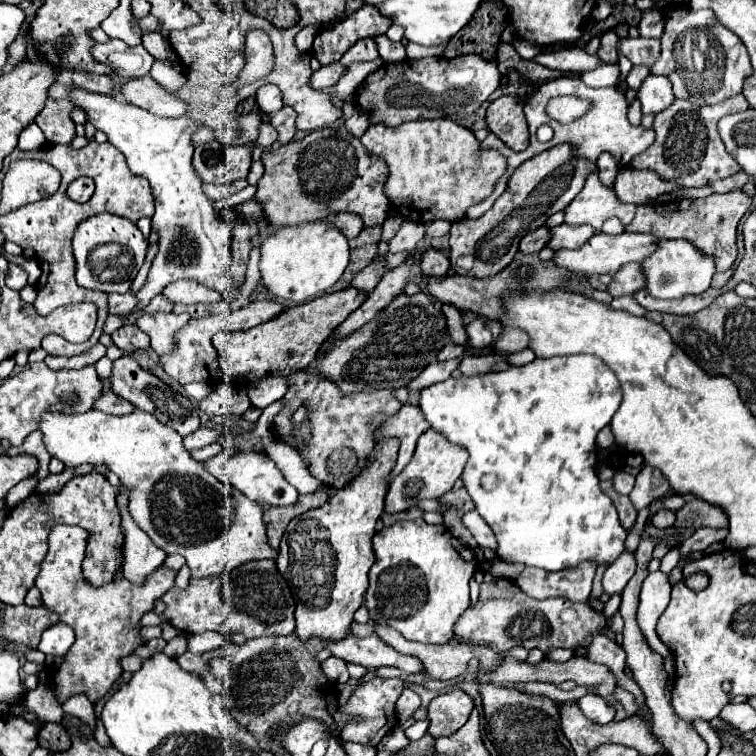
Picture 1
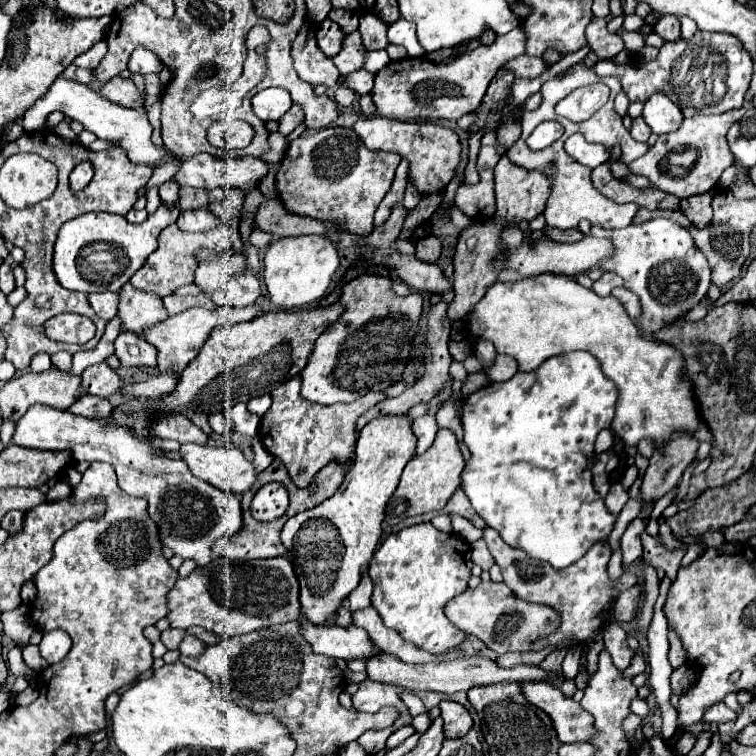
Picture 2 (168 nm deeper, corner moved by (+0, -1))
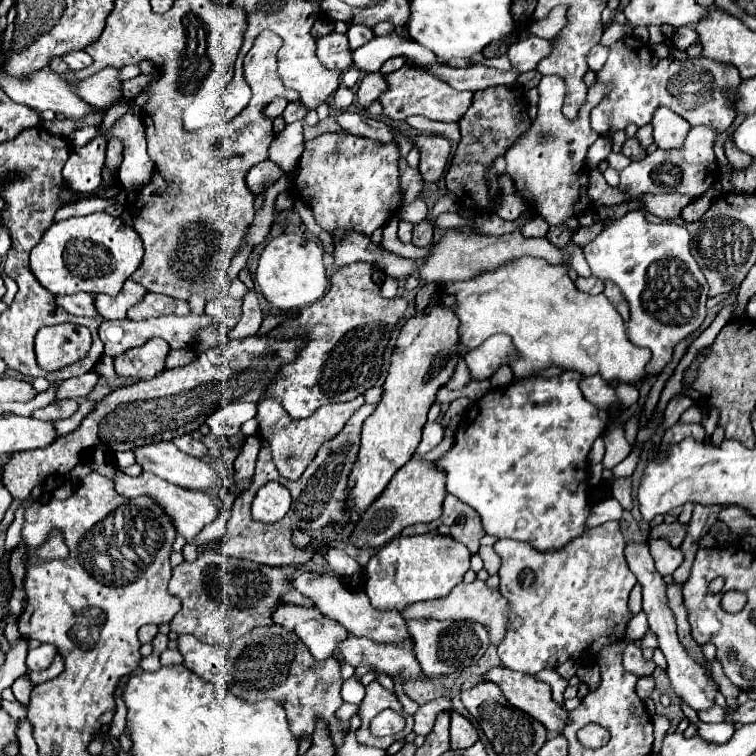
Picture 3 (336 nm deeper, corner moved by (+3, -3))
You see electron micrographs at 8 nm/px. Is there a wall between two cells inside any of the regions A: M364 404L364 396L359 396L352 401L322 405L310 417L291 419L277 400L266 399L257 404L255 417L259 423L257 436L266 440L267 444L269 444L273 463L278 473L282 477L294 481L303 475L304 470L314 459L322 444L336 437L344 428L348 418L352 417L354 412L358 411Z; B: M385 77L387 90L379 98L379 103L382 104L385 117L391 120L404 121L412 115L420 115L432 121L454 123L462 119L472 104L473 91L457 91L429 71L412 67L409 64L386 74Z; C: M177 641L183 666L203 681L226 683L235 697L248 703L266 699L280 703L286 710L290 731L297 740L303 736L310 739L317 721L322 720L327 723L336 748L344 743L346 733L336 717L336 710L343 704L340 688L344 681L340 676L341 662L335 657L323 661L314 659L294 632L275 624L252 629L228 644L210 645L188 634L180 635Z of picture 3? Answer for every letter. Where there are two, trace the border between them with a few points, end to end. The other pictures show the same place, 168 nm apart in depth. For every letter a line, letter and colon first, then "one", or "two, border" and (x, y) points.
A: one
B: one
C: one

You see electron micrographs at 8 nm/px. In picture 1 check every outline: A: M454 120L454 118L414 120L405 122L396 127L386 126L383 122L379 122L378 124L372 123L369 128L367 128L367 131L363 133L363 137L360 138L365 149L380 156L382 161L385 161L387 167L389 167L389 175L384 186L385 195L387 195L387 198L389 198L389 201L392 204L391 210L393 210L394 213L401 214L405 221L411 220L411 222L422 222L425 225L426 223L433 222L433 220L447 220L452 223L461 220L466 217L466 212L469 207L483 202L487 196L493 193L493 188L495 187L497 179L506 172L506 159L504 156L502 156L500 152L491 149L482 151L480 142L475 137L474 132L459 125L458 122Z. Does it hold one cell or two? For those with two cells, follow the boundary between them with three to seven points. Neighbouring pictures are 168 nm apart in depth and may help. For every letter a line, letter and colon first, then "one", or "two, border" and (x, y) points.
A: one

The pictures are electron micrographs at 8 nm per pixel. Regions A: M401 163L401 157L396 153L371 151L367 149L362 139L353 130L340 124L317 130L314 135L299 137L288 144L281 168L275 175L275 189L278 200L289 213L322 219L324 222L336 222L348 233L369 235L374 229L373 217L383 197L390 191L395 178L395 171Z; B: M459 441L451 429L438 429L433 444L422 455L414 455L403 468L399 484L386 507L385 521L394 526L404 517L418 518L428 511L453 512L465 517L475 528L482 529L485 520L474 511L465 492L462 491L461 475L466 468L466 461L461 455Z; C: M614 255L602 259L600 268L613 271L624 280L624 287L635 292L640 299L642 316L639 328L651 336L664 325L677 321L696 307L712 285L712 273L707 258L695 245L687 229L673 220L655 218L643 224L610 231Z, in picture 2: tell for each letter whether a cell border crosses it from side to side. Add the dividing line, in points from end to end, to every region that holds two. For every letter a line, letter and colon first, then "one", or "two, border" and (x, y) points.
A: one
B: two, border (459, 485), (450, 495), (442, 510)
C: one

